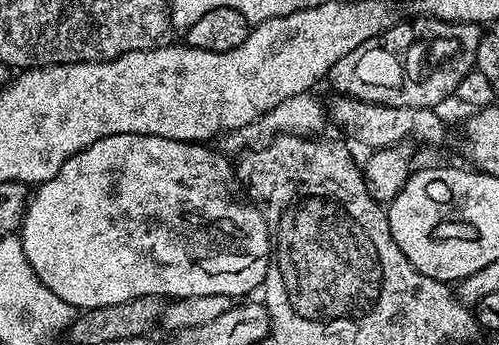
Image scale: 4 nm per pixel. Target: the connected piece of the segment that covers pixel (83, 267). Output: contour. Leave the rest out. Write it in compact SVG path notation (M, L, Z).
M124 133L124 134L123 134L123 135L111 135L111 136L110 136L110 137L108 137L108 138L107 138L107 139L99 139L99 140L98 140L98 141L96 141L96 142L95 142L95 143L91 143L91 147L87 147L87 148L86 148L86 149L85 149L85 165L81 165L81 157L79 157L79 156L78 156L78 155L77 155L77 154L75 154L75 155L71 155L71 159L67 159L67 163L63 163L63 168L64 168L64 169L65 169L65 177L69 177L69 185L73 185L73 189L65 189L65 185L61 185L61 189L57 189L57 181L61 181L61 177L58 177L58 176L57 176L57 175L55 175L55 176L54 176L54 177L52 177L52 178L51 178L51 179L50 179L50 180L49 180L49 181L43 181L43 182L40 182L40 184L38 184L38 185L37 185L37 186L36 186L36 189L37 189L37 194L35 194L35 195L34 195L34 197L33 197L33 194L32 194L32 196L30 196L30 197L29 197L29 198L28 198L28 201L27 201L27 204L26 204L26 207L25 207L25 218L24 218L24 219L22 219L22 221L21 221L21 228L20 228L20 230L19 230L19 236L20 236L20 238L21 238L21 246L22 246L22 247L23 247L23 251L24 251L24 252L25 252L25 254L26 254L26 255L27 255L27 259L28 259L28 260L29 260L29 262L30 262L30 263L31 263L31 267L32 267L32 268L33 268L33 270L34 270L34 271L35 271L35 275L36 275L36 276L37 276L37 277L38 277L38 278L39 278L39 280L41 280L41 282L42 282L42 283L44 283L44 285L45 285L45 286L47 286L47 287L48 287L48 289L50 289L50 290L51 290L51 291L55 291L55 295L59 295L59 299L63 299L63 300L64 300L64 301L66 301L66 303L67 303L67 304L69 304L69 305L74 305L74 306L75 306L75 308L77 308L77 309L78 309L78 310L79 310L79 311L84 311L84 310L86 310L86 309L94 309L94 308L95 308L95 307L107 307L107 306L108 306L108 305L110 305L110 304L111 304L111 303L123 303L123 302L124 302L124 301L130 301L130 300L131 300L131 299L135 299L135 298L136 298L136 297L142 297L142 296L143 296L143 295L155 295L155 296L156 296L156 297L163 297L163 298L166 298L166 299L176 299L176 298L178 298L178 297L190 297L190 296L191 296L191 295L227 295L227 296L228 296L228 297L232 297L232 298L234 298L234 299L241 299L241 298L244 298L244 297L245 297L245 296L246 296L246 295L249 295L249 294L245 294L245 295L244 295L244 293L249 293L249 292L251 292L251 291L252 291L252 289L257 289L257 290L260 290L260 289L261 289L261 288L262 288L262 286L264 286L264 284L265 284L265 276L266 276L266 275L267 275L267 267L268 267L268 266L269 266L269 259L268 259L268 256L269 256L269 254L270 254L270 252L271 252L271 250L270 250L270 248L269 248L269 224L268 224L268 223L266 223L266 221L265 221L265 220L264 220L264 219L263 219L263 215L262 215L262 214L261 214L261 213L260 213L260 211L258 211L258 210L257 210L257 209L256 209L256 208L255 208L255 206L254 206L254 205L253 205L253 204L252 204L252 203L250 203L250 202L249 202L249 201L248 201L248 200L245 200L245 199L242 199L242 201L236 201L236 199L235 199L235 198L233 198L233 185L234 185L234 189L235 189L235 169L234 169L234 166L233 166L233 165L232 165L232 164L231 164L231 161L230 161L230 158L229 158L229 157L228 157L228 156L225 156L225 155L222 155L222 154L221 154L221 153L220 153L220 152L218 152L218 150L217 150L217 149L216 149L216 148L214 148L214 149L215 149L215 150L213 150L213 149L209 149L209 148L213 148L213 147L210 147L210 146L209 146L209 145L208 145L208 144L205 144L205 143L190 143L190 142L187 142L187 141L176 141L176 140L175 140L175 139L163 139L163 138L162 138L162 137L156 137L156 136L155 136L155 135L139 135L139 134L138 134L138 133Z

